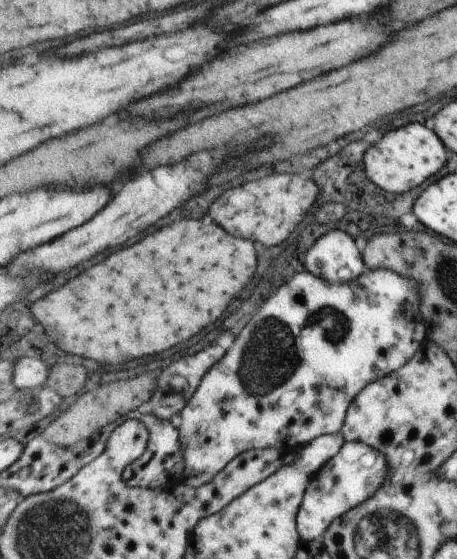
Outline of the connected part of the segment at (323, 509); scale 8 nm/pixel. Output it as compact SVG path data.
M346 441L341 452L333 461L329 461L311 480L304 494L297 528L302 543L320 538L329 530L338 518L344 517L373 498L385 485L390 472L388 458L380 450L362 442Z

